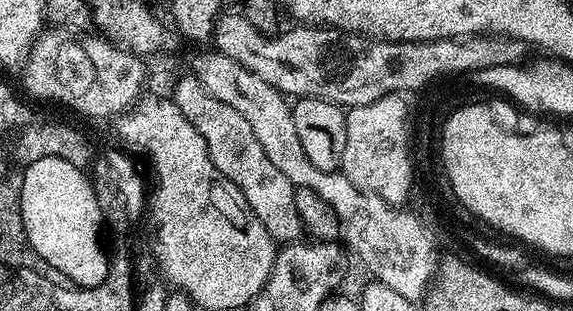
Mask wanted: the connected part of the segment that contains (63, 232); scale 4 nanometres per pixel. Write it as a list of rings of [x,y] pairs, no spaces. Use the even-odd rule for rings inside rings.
[[[37,159],[23,169],[20,211],[30,252],[39,256],[44,266],[51,266],[80,290],[97,287],[107,278],[108,254],[99,242],[101,214],[95,187],[82,168],[65,159]]]

